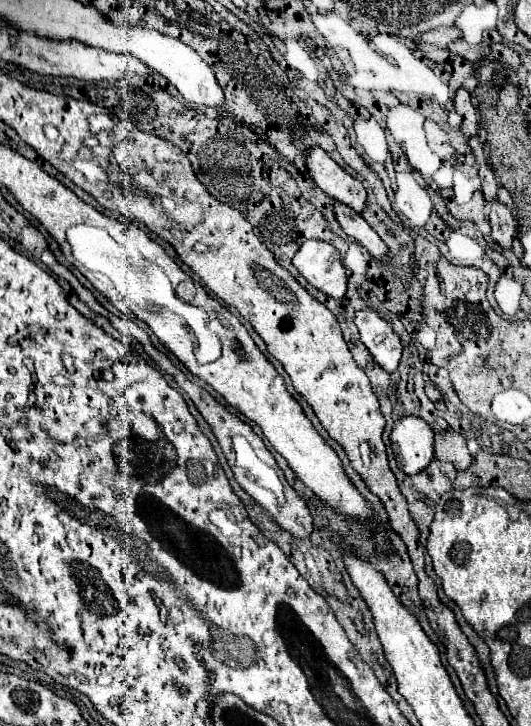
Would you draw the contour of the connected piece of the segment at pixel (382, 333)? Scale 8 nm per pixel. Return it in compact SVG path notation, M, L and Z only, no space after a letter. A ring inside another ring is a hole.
M372 309L356 311L354 323L360 331L360 341L368 347L376 363L384 371L394 373L402 357L402 343L394 329Z

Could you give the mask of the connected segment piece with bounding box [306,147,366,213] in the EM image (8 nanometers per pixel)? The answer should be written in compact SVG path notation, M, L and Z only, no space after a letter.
M314 147L306 153L306 167L314 183L334 201L340 201L362 213L366 207L366 189L364 185L348 175L340 165L336 165L322 149Z

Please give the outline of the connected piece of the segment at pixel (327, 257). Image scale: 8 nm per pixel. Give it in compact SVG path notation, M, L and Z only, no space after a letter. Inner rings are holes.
M306 241L292 259L300 275L318 291L342 299L346 295L346 271L340 253L326 241Z

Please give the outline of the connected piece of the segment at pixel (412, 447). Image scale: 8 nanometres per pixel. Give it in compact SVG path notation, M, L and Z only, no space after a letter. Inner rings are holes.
M410 415L396 421L390 433L390 441L398 467L406 475L416 475L424 471L434 459L432 427L420 417Z

